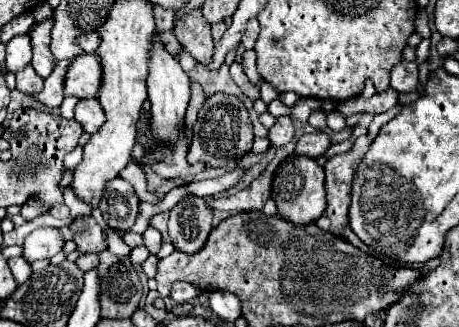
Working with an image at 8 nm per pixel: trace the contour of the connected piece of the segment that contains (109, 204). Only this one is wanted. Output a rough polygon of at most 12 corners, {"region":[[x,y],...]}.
{"region":[[115,177],[99,205],[109,227],[127,231],[137,219],[133,185]]}

